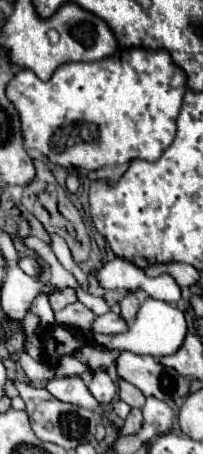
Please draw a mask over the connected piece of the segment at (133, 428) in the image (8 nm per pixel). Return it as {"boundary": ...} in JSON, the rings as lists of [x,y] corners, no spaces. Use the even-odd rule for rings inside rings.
{"boundary":[[[131,408],[129,416],[127,416],[127,420],[125,420],[125,426],[121,428],[121,434],[123,434],[123,436],[127,436],[127,434],[135,434],[135,432],[141,428],[141,422],[143,422],[143,418],[141,418],[141,410],[139,410],[139,408]]]}

